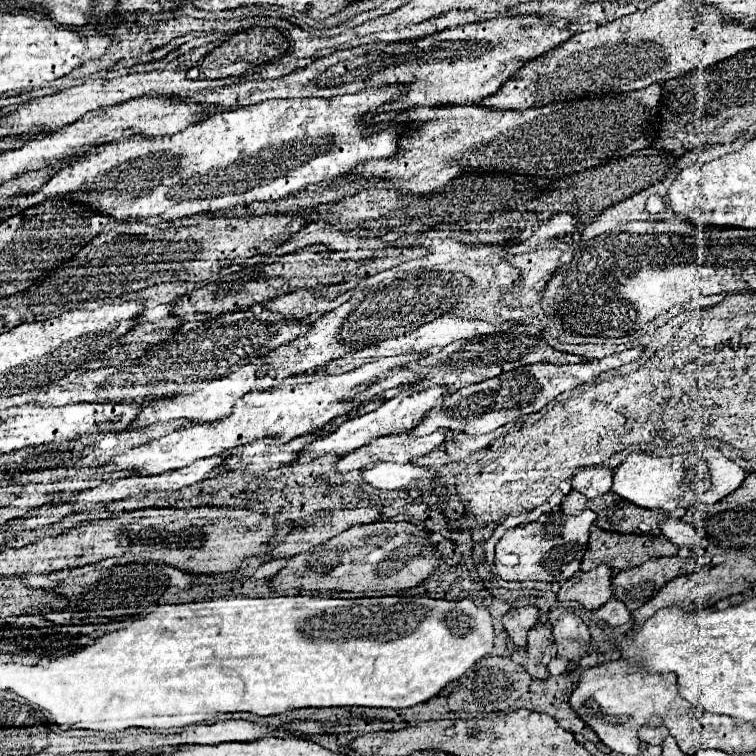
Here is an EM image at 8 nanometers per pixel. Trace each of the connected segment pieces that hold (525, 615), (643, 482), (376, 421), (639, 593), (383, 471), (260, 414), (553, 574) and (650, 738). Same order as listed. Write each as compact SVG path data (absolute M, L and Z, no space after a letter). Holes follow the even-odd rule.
M526 606L520 610L512 610L504 616L504 630L508 632L510 642L516 644L516 648L524 648L528 640L528 630L536 626L538 622L538 608Z
M716 448L678 456L652 456L646 452L634 452L616 468L612 492L636 506L672 512L676 508L690 508L700 502L716 504L718 500L734 492L744 478L746 472L738 468L736 462L724 458Z
M436 386L436 388L430 388L430 390L424 390L424 392L400 392L398 396L394 396L392 400L384 402L382 406L378 406L374 412L368 412L364 416L356 416L356 418L350 418L346 420L344 424L340 424L332 434L324 436L324 438L318 438L316 442L308 444L298 460L314 460L318 456L324 456L324 454L332 454L332 456L344 456L348 452L354 452L366 444L370 444L374 438L380 438L380 436L390 436L390 434L402 434L410 428L414 428L442 398L446 396L446 388L442 386Z
M654 558L644 562L642 566L622 570L614 574L612 578L612 588L614 588L614 598L624 602L624 606L632 612L640 606L644 606L650 598L656 596L656 592L670 582L672 578L686 576L696 572L696 558Z
M378 462L362 472L362 482L378 490L398 490L412 482L432 482L432 480L438 480L434 470L418 468L412 464Z
M404 354L404 356L380 358L378 362L364 364L362 368L356 368L356 370L340 374L340 376L320 376L318 380L314 380L310 384L294 384L292 386L290 380L298 380L304 374L290 376L278 388L254 390L254 392L246 394L244 398L240 398L240 402L236 402L236 406L232 408L232 412L226 418L206 422L206 424L194 424L188 428L180 428L180 430L176 430L164 438L158 438L158 440L152 440L144 446L132 448L128 452L112 458L108 464L104 464L100 468L100 472L114 472L114 470L126 472L126 470L130 470L130 472L136 472L138 476L154 476L154 474L164 474L168 470L178 470L178 468L190 466L192 462L202 460L202 458L220 456L224 450L232 450L232 448L250 444L250 442L260 440L260 438L276 438L280 444L286 444L296 436L320 430L330 420L348 414L358 404L368 402L372 396L382 394L388 388L416 382L418 376L410 370L404 370L404 366L412 360L418 360L418 358L422 358L422 354ZM394 368L402 368L402 370L398 374L392 374ZM374 376L378 376L378 382L368 386L368 390L364 390L358 396L358 400L342 402L346 392L350 392L352 388L356 388L362 382L368 382L368 378L374 378Z
M584 510L578 516L566 516L562 512L544 514L526 528L510 528L496 544L494 566L502 580L540 580L540 582L566 582L580 572L580 562L588 546L588 530L594 524L596 514Z
M642 726L638 732L638 738L648 744L662 744L666 736L668 736L666 726Z

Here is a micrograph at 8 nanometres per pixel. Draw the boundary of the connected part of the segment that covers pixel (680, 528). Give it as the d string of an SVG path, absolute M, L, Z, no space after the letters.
M668 518L668 520L664 520L662 532L664 532L664 536L666 536L670 542L674 542L674 544L680 546L680 548L682 548L682 546L686 546L686 548L690 548L690 550L696 548L698 534L696 534L694 526L682 522L680 518Z

